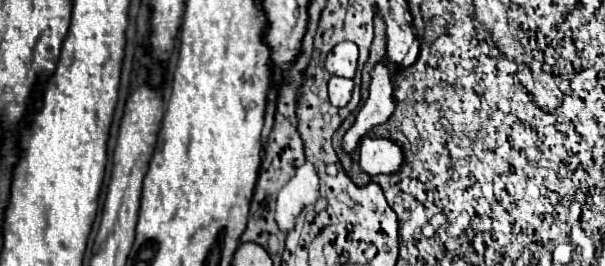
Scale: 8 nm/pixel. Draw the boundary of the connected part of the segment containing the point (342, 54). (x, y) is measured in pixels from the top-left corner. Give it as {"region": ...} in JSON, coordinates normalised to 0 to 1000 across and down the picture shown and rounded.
{"region":[[[569,154],[559,162],[539,214],[539,267],[555,289],[582,297],[588,282],[588,237],[592,237],[592,177],[588,162]]]}

